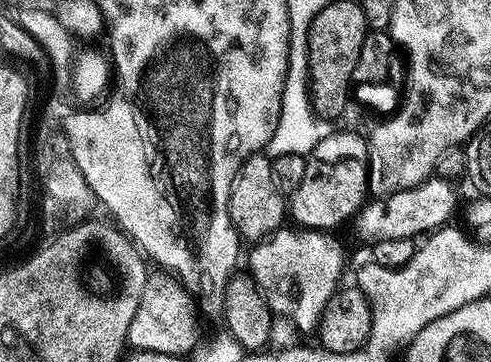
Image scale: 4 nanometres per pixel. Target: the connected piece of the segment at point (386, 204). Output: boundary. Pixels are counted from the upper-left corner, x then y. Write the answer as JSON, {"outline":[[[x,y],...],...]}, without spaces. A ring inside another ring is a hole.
{"outline":[[[432,175],[417,187],[388,192],[380,201],[368,200],[353,218],[356,235],[373,246],[381,239],[419,239],[430,234],[444,226],[455,211],[455,189],[451,185],[450,180]]]}

